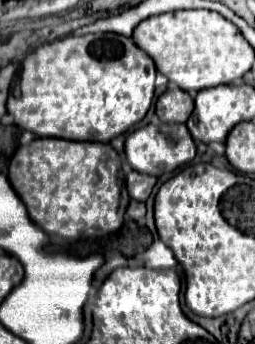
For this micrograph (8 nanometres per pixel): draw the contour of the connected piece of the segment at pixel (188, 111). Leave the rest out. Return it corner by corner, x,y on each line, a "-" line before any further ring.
168,89
156,103
156,115
164,123
186,123
194,111
194,99
182,89

